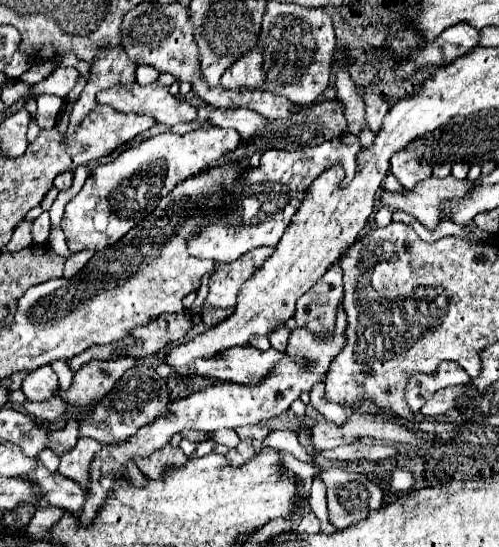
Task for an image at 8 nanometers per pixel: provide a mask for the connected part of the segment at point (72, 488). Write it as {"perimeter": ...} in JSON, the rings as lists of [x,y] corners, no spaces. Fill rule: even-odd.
{"perimeter":[[[39,463],[39,471],[35,471],[35,479],[31,481],[39,483],[39,487],[45,491],[45,499],[51,505],[65,507],[75,515],[83,511],[85,499],[89,495],[87,487],[81,487],[79,483],[63,477],[61,473],[49,473],[41,463]]]}

